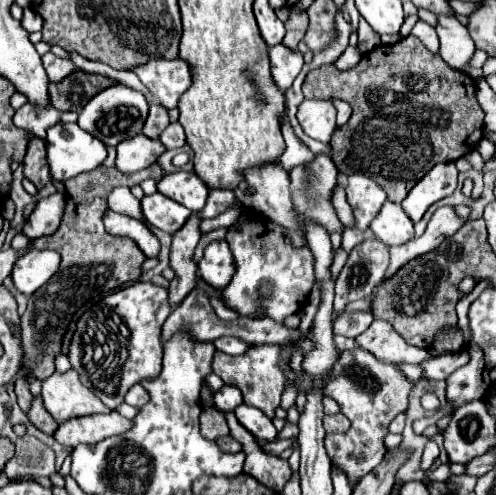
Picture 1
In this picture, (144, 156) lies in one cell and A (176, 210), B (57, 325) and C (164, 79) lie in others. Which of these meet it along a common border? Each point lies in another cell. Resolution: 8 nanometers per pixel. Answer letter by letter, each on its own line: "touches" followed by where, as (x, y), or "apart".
A: apart
B: touches (135, 172)
C: apart

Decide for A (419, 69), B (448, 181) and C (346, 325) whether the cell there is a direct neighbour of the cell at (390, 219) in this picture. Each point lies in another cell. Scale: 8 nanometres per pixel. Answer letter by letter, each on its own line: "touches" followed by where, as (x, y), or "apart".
A: touches (393, 201)
B: touches (407, 213)
C: apart

